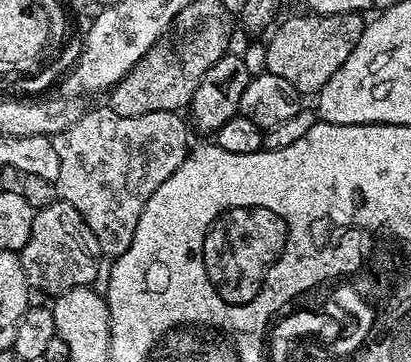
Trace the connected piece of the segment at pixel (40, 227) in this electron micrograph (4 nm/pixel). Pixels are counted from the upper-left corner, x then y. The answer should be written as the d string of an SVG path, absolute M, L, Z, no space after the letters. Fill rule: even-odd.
M56 200L52 206L37 209L30 227L30 239L18 251L20 266L33 290L59 295L83 285L91 286L102 256L94 231L86 227L82 215L72 205Z

